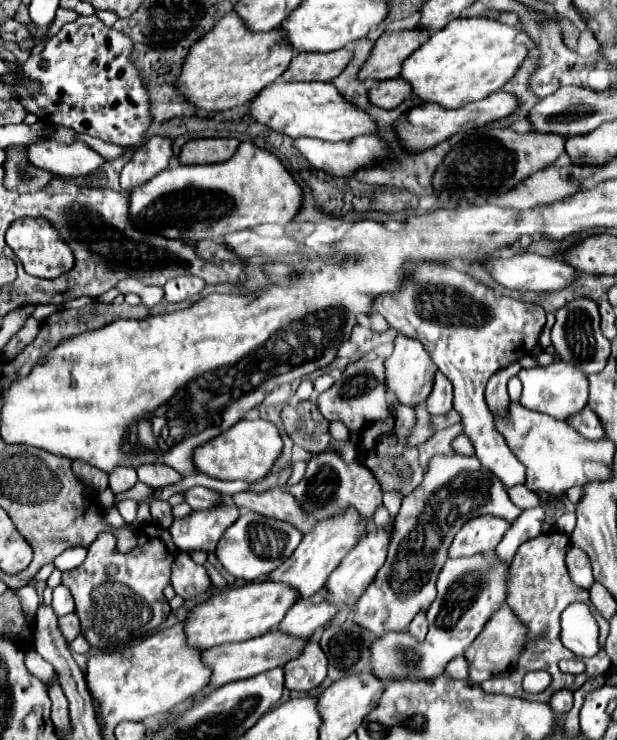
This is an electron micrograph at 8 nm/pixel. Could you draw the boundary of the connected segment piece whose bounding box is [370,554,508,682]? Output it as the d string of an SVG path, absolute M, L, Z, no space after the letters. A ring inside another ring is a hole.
M476 554L472 558L448 558L438 576L438 596L428 608L428 622L430 622L428 636L420 642L408 632L384 632L370 646L370 654L372 654L370 672L382 682L384 680L406 680L406 678L434 680L436 676L440 676L446 664L454 660L456 656L460 656L472 644L472 640L480 634L480 630L484 628L492 612L506 600L506 582L504 582L506 572L508 572L508 566L500 564L494 554Z

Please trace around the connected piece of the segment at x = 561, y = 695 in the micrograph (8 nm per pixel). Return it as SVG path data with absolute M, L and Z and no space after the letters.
M560 690L560 692L556 692L556 696L552 696L550 706L556 714L566 714L572 708L572 702L574 702L572 692L570 690Z

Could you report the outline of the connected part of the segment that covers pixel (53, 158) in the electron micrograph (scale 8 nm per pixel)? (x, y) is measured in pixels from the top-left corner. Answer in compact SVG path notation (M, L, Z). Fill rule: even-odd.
M42 140L26 146L26 158L32 166L62 178L86 176L104 164L104 158L82 142L66 144L56 140Z

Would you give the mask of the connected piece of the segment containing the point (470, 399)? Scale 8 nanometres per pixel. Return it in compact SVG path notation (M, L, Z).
M410 262L408 268L410 274L396 292L374 300L376 312L400 334L420 340L438 370L450 378L454 384L454 408L462 416L464 434L472 440L476 458L496 474L506 488L524 484L526 468L516 460L504 436L496 430L494 418L484 402L484 388L496 370L530 354L538 344L538 336L546 324L544 308L506 296L496 298L490 288L478 284L472 276L456 270L448 262Z

